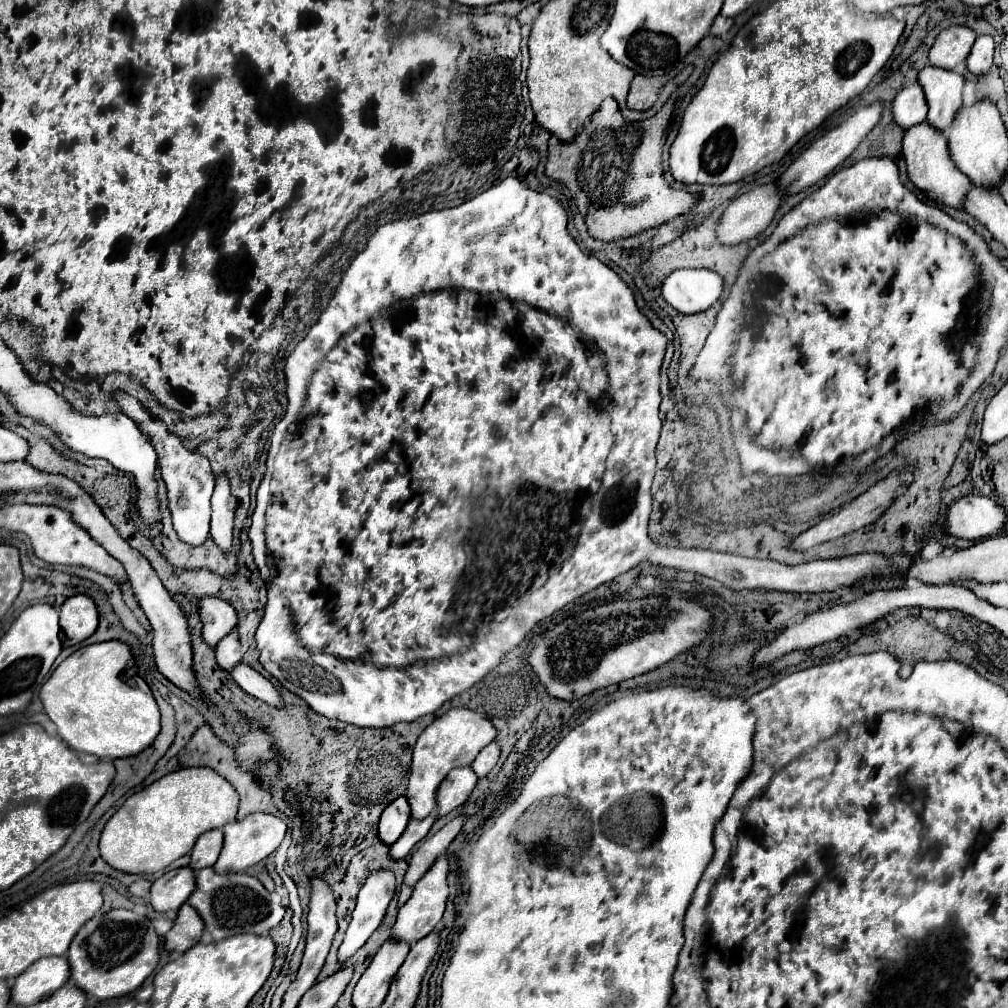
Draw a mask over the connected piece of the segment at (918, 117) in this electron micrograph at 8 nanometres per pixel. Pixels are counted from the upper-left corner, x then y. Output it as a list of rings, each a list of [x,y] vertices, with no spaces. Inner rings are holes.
[[[919,83],[907,85],[903,91],[897,93],[891,111],[895,123],[903,129],[923,123],[927,117],[927,101],[923,99],[923,87],[919,87]]]

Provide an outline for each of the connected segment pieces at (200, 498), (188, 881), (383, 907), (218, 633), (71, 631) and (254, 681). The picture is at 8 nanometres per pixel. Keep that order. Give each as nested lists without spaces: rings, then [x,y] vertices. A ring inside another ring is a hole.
[[[115,391],[111,395],[113,403],[119,407],[121,413],[125,413],[127,417],[131,417],[135,421],[135,425],[139,427],[139,431],[151,441],[151,445],[157,451],[157,463],[161,469],[161,477],[167,485],[167,497],[169,497],[169,511],[173,517],[173,527],[179,535],[179,539],[183,543],[189,545],[201,545],[207,537],[209,537],[209,521],[211,521],[211,493],[215,487],[215,477],[209,465],[209,459],[187,451],[181,443],[181,439],[171,433],[167,429],[167,425],[161,419],[155,419],[145,407],[143,403],[139,403],[139,399],[135,399],[133,395],[127,395],[125,391]]]
[[[191,867],[167,871],[151,885],[151,905],[155,911],[177,911],[195,891],[195,873]]]
[[[389,869],[373,871],[357,895],[357,907],[339,947],[339,963],[345,963],[379,927],[395,895],[395,873]]]
[[[213,595],[199,599],[199,617],[203,623],[203,639],[211,647],[237,625],[237,611],[227,601],[215,599]]]
[[[73,595],[61,607],[61,631],[65,645],[77,645],[97,629],[97,607],[87,595]]]
[[[241,663],[239,667],[235,667],[235,671],[229,671],[229,675],[249,695],[255,695],[257,699],[261,699],[261,701],[265,701],[265,703],[269,703],[273,707],[279,707],[281,705],[281,697],[279,697],[277,689],[273,687],[273,683],[267,681],[265,677],[261,677],[249,665]]]

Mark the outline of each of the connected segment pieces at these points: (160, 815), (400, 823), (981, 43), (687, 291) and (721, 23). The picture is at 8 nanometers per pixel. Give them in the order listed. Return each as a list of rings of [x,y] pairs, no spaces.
[[[187,767],[161,777],[131,795],[101,831],[101,857],[123,873],[157,873],[187,855],[197,837],[235,821],[239,795],[227,779],[209,767]]]
[[[397,797],[379,819],[379,839],[387,845],[393,845],[405,831],[411,817],[411,809],[405,797]]]
[[[979,35],[971,55],[967,57],[967,71],[973,75],[987,75],[993,65],[993,37]]]
[[[679,269],[663,281],[663,299],[681,313],[709,309],[723,293],[725,279],[717,271]]]
[[[717,17],[715,19],[715,23],[713,23],[713,27],[711,27],[711,35],[715,35],[715,37],[721,37],[721,35],[725,35],[727,31],[729,31],[729,27],[733,25],[733,19],[727,19],[727,17]]]

